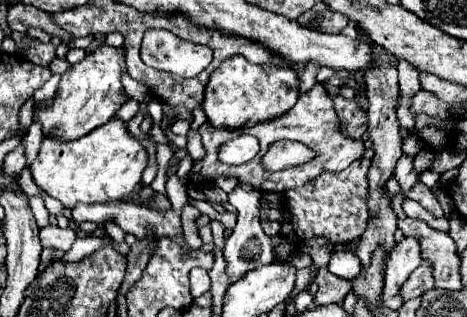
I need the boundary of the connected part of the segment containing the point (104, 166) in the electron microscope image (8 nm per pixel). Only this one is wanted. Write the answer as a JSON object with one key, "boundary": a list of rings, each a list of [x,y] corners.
{"boundary":[[[111,118],[107,124],[95,128],[87,136],[83,136],[75,142],[69,142],[69,144],[51,142],[49,138],[43,138],[43,146],[41,146],[35,162],[29,166],[29,170],[31,170],[35,184],[45,194],[63,202],[65,208],[75,208],[79,202],[107,204],[107,202],[117,202],[117,200],[129,198],[135,192],[133,188],[137,188],[141,184],[141,174],[147,168],[147,164],[149,164],[149,154],[141,146],[141,142],[127,130],[127,122],[123,122],[119,118]]]}

